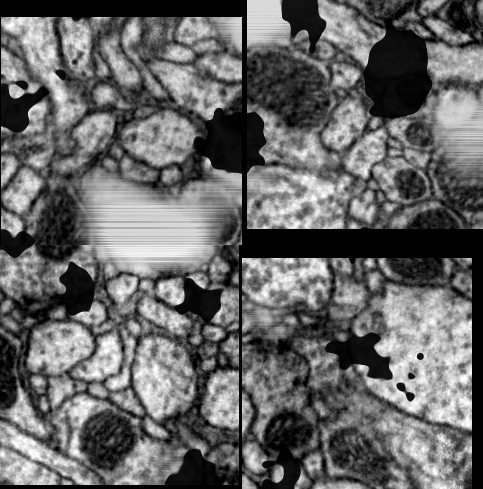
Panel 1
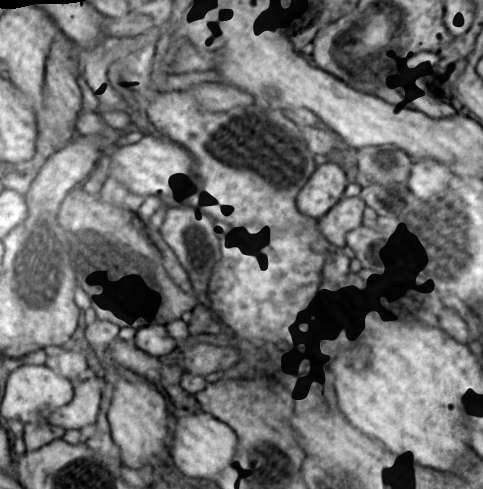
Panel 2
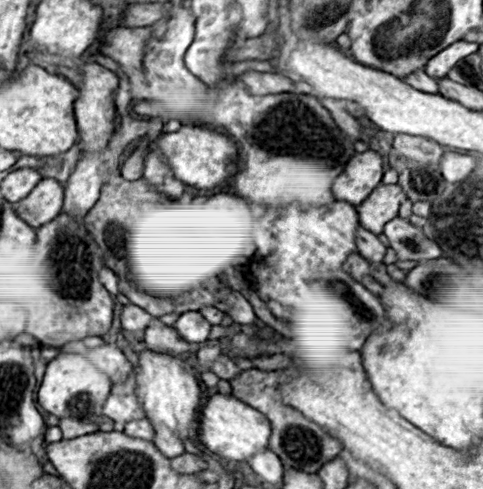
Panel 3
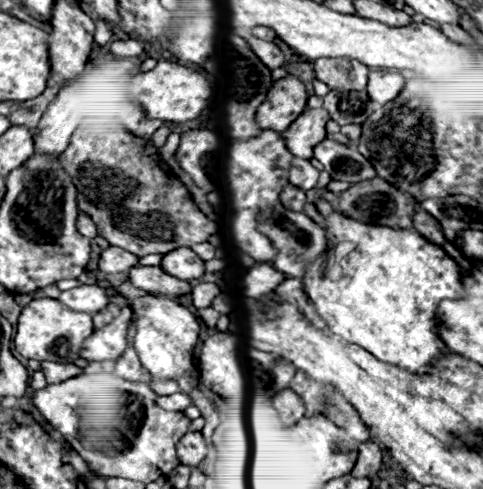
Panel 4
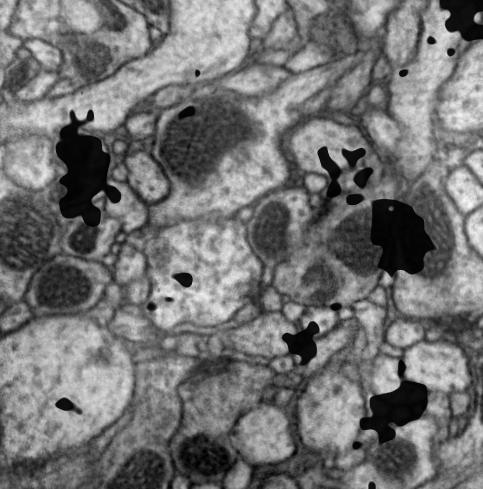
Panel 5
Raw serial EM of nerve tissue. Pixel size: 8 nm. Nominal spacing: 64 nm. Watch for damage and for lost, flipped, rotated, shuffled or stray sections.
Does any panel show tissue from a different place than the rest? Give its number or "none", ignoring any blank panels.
none

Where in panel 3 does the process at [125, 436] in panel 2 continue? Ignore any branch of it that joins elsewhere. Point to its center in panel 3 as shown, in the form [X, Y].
[169, 391]

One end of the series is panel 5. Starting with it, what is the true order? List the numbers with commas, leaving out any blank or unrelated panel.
5, 1, 2, 4, 3

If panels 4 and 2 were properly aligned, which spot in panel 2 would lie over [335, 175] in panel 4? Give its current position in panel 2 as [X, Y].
[366, 264]

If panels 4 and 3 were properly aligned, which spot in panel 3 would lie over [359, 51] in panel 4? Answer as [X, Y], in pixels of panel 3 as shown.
[438, 131]

